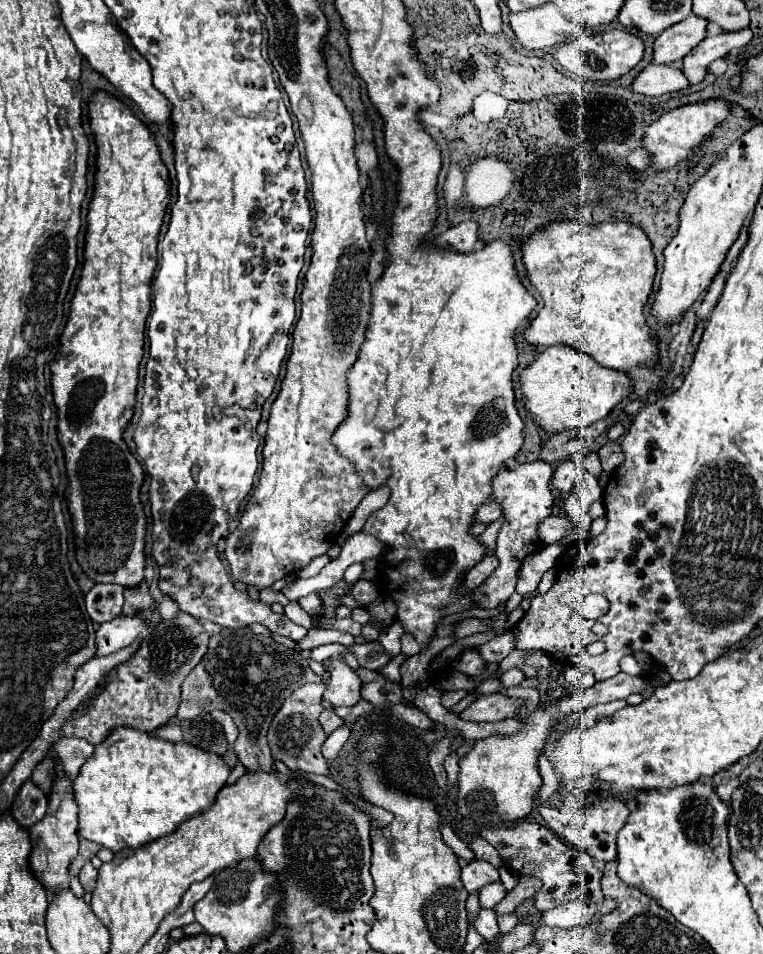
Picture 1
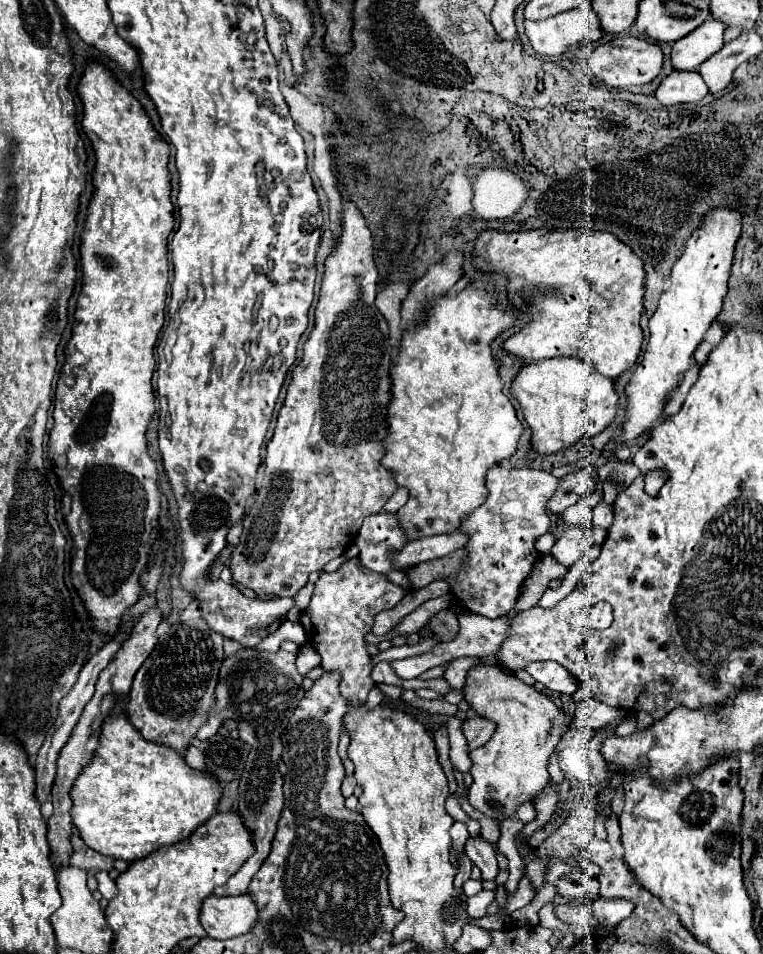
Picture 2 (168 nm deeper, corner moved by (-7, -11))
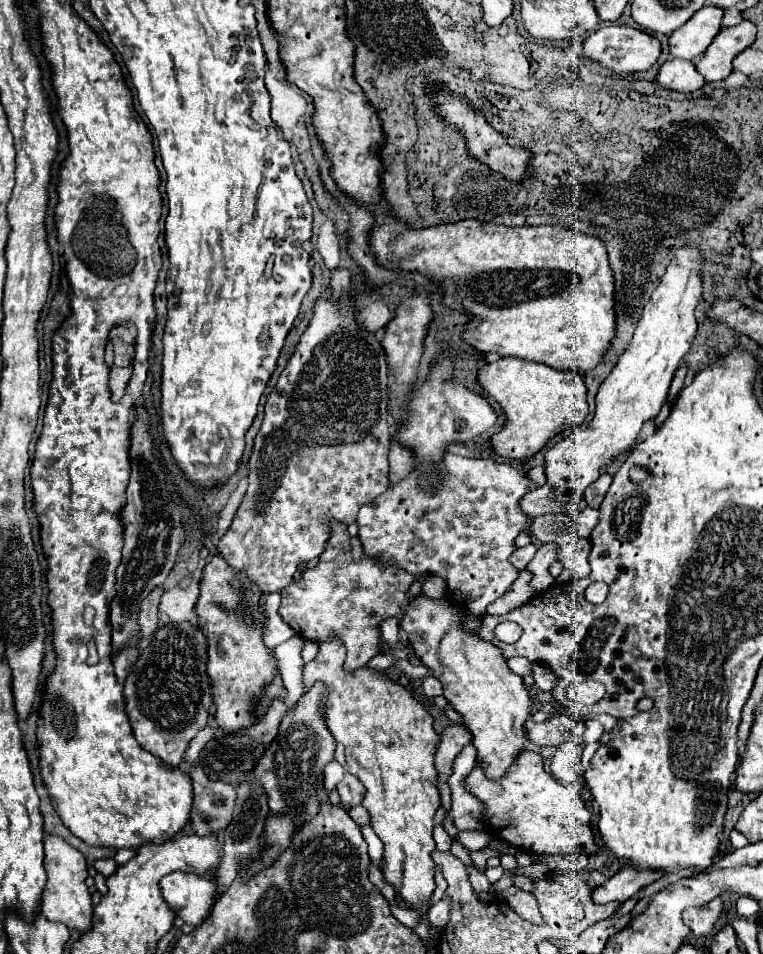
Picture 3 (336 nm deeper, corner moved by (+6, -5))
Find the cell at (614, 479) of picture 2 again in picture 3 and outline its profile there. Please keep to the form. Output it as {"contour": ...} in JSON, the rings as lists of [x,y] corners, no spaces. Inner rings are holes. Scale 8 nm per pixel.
{"contour":[[[602,473],[600,481],[592,483],[592,485],[586,489],[586,495],[584,495],[584,497],[586,497],[588,507],[598,509],[598,507],[602,505],[602,499],[604,499],[604,495],[606,495],[606,491],[608,491],[610,483],[612,483],[612,477],[610,477],[610,475],[606,475],[606,473]]]}

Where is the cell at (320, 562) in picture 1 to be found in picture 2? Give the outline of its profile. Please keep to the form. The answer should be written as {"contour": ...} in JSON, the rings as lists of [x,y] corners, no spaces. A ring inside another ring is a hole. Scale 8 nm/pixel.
{"contour":[[[347,559],[337,571],[321,573],[315,583],[315,591],[309,607],[301,613],[301,625],[309,635],[309,643],[321,655],[321,667],[325,671],[339,671],[341,675],[341,695],[349,707],[359,707],[365,703],[367,693],[375,687],[371,679],[371,655],[365,649],[365,635],[373,627],[377,613],[393,609],[403,597],[405,589],[387,581],[385,575],[361,571],[357,559]]]}

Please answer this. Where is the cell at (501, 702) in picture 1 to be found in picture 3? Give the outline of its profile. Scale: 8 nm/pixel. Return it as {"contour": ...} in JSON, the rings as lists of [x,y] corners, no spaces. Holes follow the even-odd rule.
{"contour":[[[450,725],[440,737],[440,743],[436,745],[436,771],[438,771],[438,787],[440,787],[440,797],[442,797],[442,807],[446,811],[444,815],[444,829],[452,839],[456,839],[458,829],[454,825],[454,819],[450,815],[450,803],[452,803],[452,791],[448,785],[448,779],[452,775],[452,763],[456,755],[462,751],[464,745],[472,741],[472,735],[466,727],[460,725]]]}

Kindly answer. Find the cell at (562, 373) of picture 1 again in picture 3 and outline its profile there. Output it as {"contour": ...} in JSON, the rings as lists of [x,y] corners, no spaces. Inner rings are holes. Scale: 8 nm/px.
{"contour":[[[504,357],[482,365],[478,371],[478,383],[506,415],[502,431],[490,439],[490,449],[498,457],[510,461],[524,461],[534,457],[560,429],[572,429],[588,415],[586,385],[568,369],[552,369],[542,363]]]}

